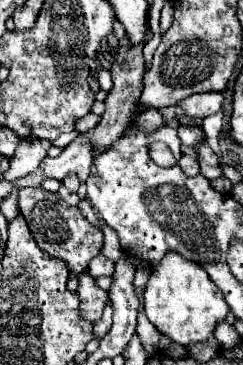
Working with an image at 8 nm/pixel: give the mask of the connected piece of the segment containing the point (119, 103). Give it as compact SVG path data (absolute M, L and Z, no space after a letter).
M124 37L124 39L118 41L118 51L112 53L112 57L114 57L114 61L116 61L116 63L112 65L112 69L110 69L114 87L108 91L108 95L106 95L106 99L104 99L106 111L104 111L104 115L102 115L102 121L98 123L98 127L94 127L94 129L88 133L88 137L92 139L92 145L94 145L94 147L98 145L100 153L102 153L108 145L112 145L114 139L120 139L120 137L122 137L126 125L130 125L132 117L138 113L136 103L138 103L138 97L140 97L140 85L142 85L142 75L144 75L142 47L144 47L144 43L138 47L138 45L132 45L132 41L130 41L128 37Z

